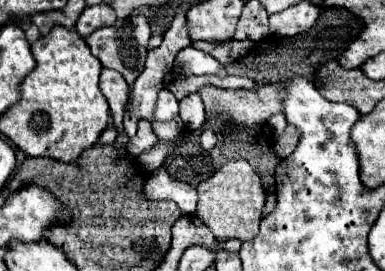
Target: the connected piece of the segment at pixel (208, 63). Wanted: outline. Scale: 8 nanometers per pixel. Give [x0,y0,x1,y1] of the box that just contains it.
[175,46,227,78]

